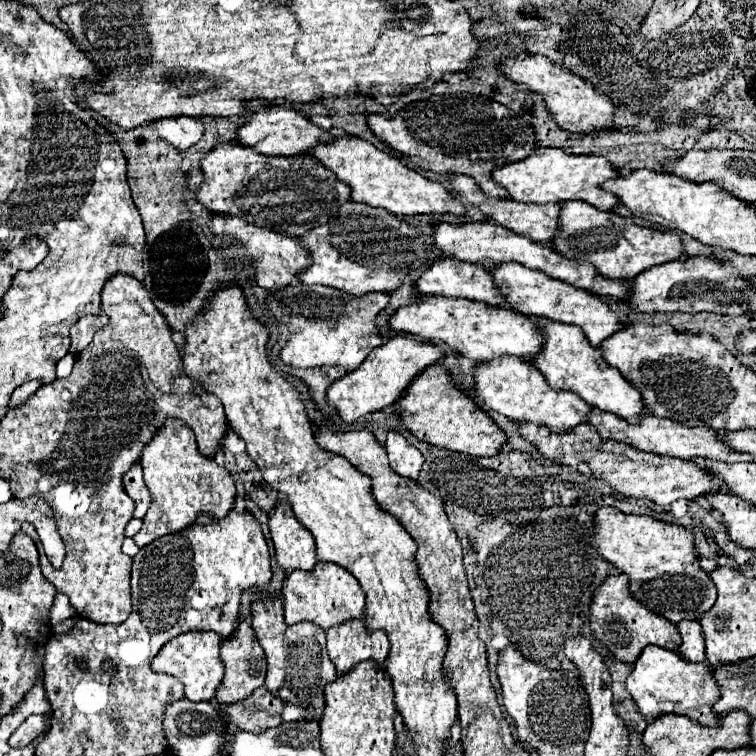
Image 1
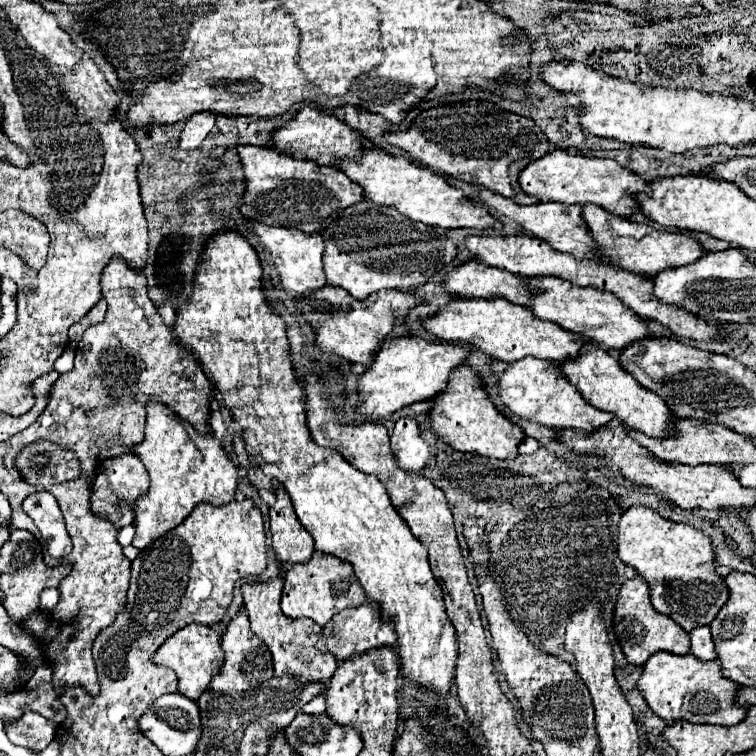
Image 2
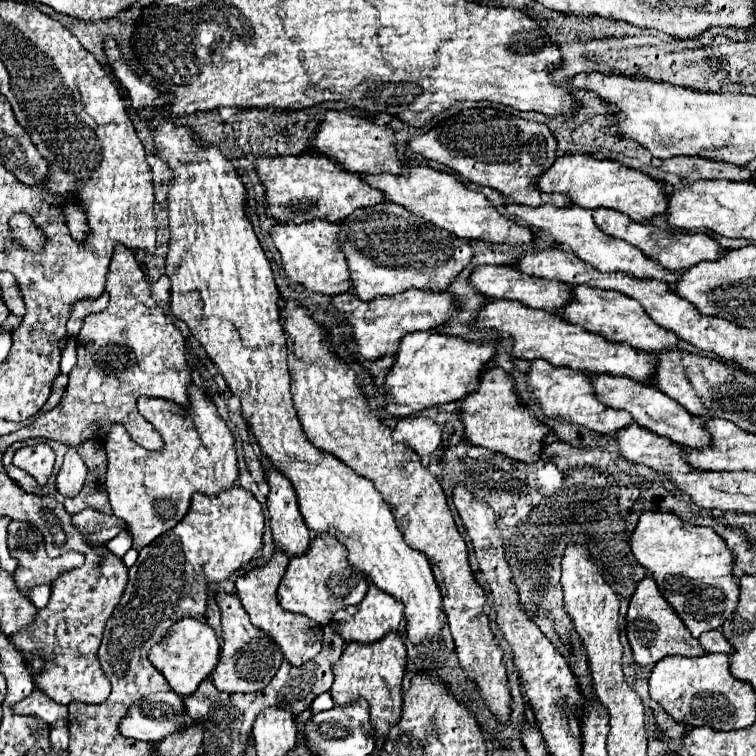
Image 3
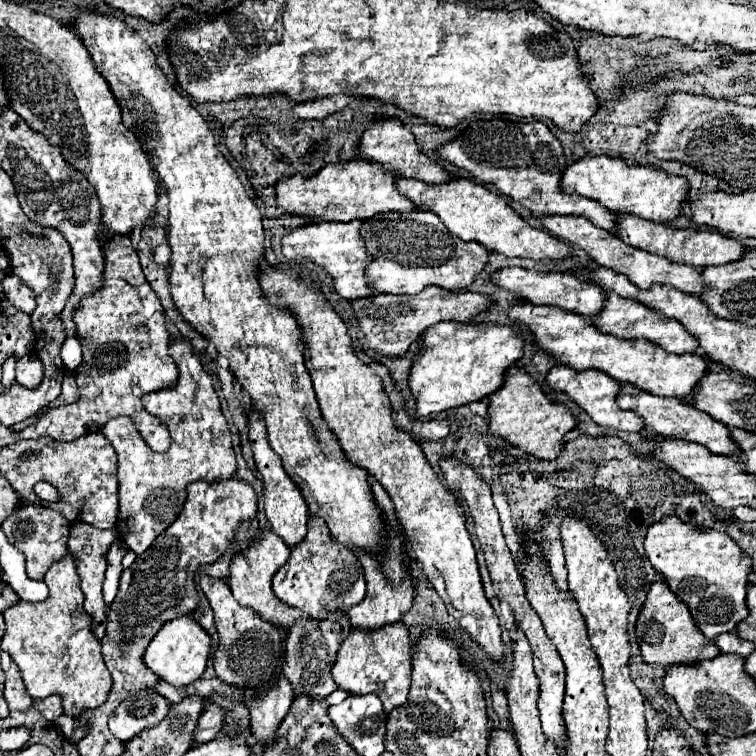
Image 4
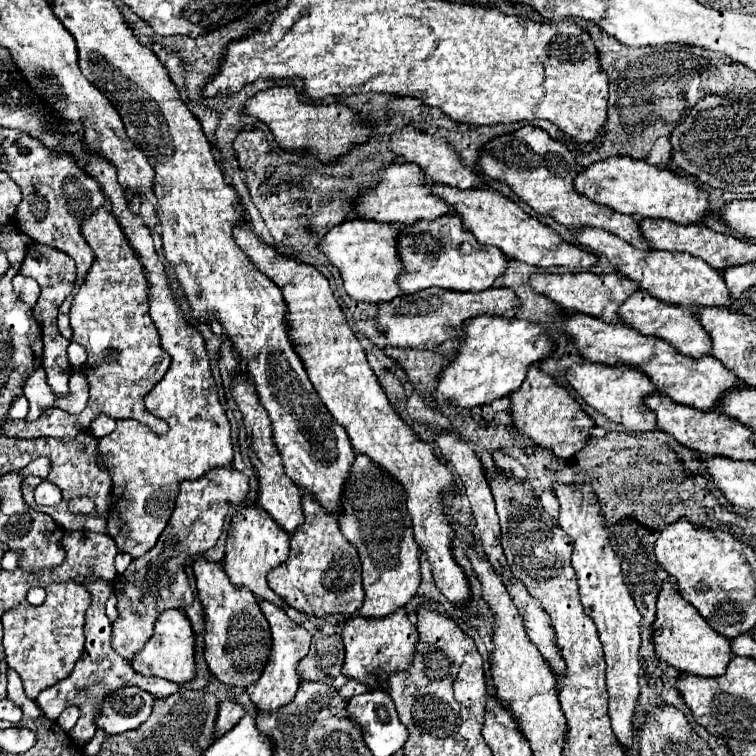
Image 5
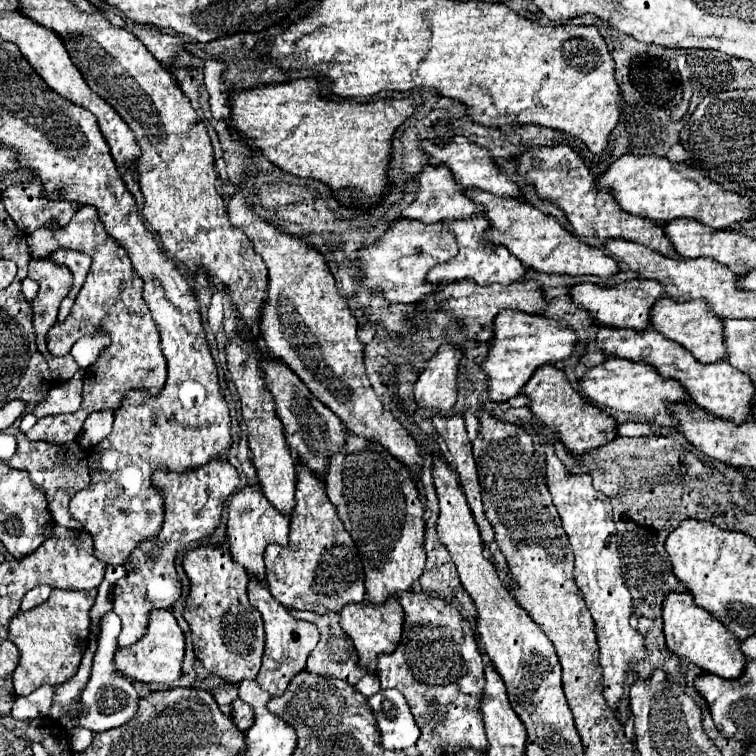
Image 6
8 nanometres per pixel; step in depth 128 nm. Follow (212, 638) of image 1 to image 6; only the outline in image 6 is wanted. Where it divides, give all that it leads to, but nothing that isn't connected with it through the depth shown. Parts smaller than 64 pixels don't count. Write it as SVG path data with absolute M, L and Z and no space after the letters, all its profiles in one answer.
M156 610L150 616L148 632L136 644L128 648L118 648L114 654L114 666L118 672L132 680L140 680L144 684L172 684L182 676L182 660L184 660L184 632L178 626L172 610Z

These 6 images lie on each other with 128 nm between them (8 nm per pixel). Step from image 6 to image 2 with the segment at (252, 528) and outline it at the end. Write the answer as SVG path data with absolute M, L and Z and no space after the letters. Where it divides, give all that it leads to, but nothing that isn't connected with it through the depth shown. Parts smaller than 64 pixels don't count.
M282 576L266 582L266 584L242 584L244 606L250 616L252 632L256 636L260 636L260 640L272 652L276 676L284 676L284 674L300 676L300 684L304 684L304 686L314 684L314 682L326 684L332 678L332 674L336 672L336 658L328 652L322 628L314 620L308 620L308 618L292 620L282 614L282 610L280 610L282 584L284 584Z

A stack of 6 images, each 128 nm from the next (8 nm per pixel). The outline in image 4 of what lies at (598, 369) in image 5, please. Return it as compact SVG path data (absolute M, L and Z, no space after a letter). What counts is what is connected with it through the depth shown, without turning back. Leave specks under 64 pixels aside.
M554 366L548 370L546 374L546 382L552 390L566 394L570 400L574 400L590 418L592 422L596 422L598 426L604 428L614 428L614 430L622 430L622 432L640 432L644 428L644 422L638 414L630 412L630 410L622 410L616 404L616 394L620 390L620 382L612 380L610 376L606 376L604 372L596 372L596 370L584 370L584 372L576 372L568 366Z

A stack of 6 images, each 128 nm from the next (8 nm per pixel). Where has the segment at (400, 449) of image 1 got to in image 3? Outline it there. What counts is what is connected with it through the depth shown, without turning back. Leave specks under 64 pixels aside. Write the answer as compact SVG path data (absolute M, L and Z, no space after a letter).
M424 416L400 418L394 430L394 442L410 446L420 458L426 458L440 444L440 428Z

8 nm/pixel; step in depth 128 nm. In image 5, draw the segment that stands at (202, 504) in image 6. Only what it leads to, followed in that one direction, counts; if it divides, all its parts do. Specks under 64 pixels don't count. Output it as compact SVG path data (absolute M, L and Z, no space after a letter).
M214 468L206 476L194 482L186 480L180 486L176 500L178 504L156 546L148 554L134 558L126 572L114 580L114 590L118 596L118 618L112 624L112 648L116 654L120 654L124 660L132 660L154 634L154 624L164 610L184 610L192 604L194 594L184 572L184 562L188 562L190 556L198 556L214 548L222 534L226 516L236 506L246 504L248 490L248 476L234 468Z

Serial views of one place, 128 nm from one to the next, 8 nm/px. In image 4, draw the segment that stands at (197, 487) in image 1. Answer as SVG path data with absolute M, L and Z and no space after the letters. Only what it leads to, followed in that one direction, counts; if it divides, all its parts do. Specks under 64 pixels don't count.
M172 340L170 346L170 356L174 358L176 366L178 366L178 384L176 388L168 388L168 390L160 390L160 392L152 392L146 394L142 398L144 408L156 416L170 432L172 444L168 448L168 452L164 454L156 454L150 448L146 448L146 442L142 440L142 436L138 434L136 426L132 424L132 420L128 420L128 416L118 416L112 418L104 428L104 436L108 438L108 442L114 446L116 456L118 456L118 522L116 522L116 530L122 536L124 544L134 550L136 554L142 554L154 540L156 536L160 536L182 512L182 506L186 502L186 486L192 482L220 482L220 480L228 480L236 474L236 454L232 448L232 440L230 440L230 430L226 424L226 418L220 410L220 400L214 392L212 386L212 378L204 372L202 364L198 362L198 358L194 356L192 348L186 342L176 342Z

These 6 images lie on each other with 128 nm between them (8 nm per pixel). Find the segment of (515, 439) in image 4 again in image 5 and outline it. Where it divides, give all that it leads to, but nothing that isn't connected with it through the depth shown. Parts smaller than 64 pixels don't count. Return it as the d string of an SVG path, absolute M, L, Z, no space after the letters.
M530 366L522 386L512 394L508 394L508 398L514 428L526 434L530 440L534 440L534 444L538 444L540 448L552 452L558 458L570 458L586 444L588 430L594 426L592 418L546 372Z

